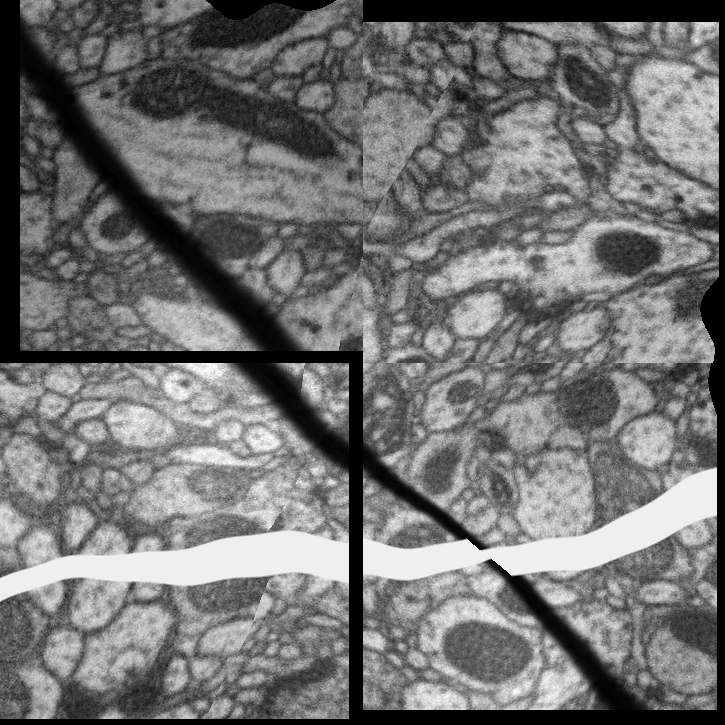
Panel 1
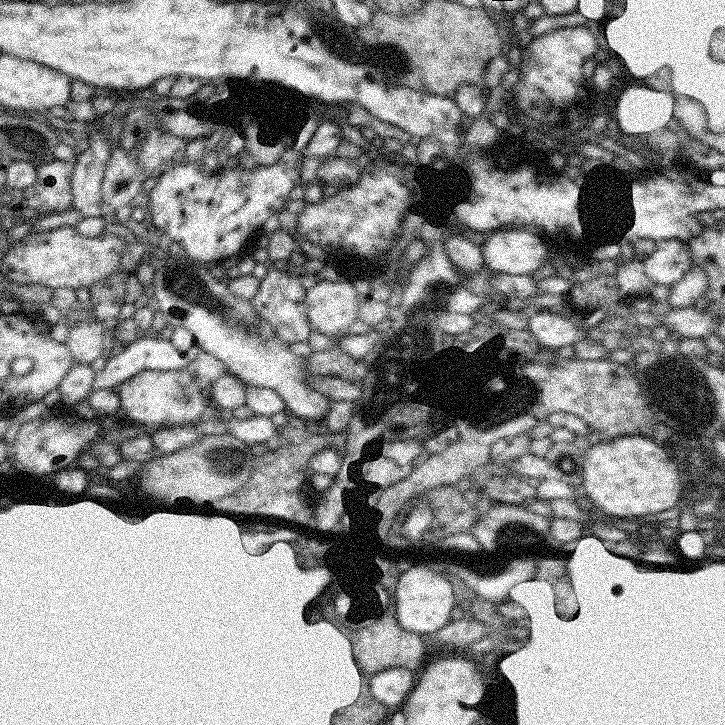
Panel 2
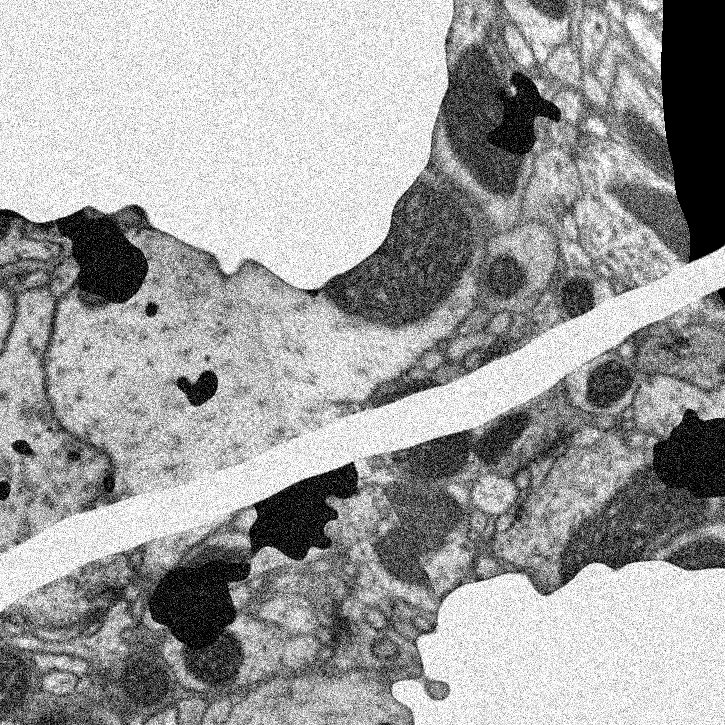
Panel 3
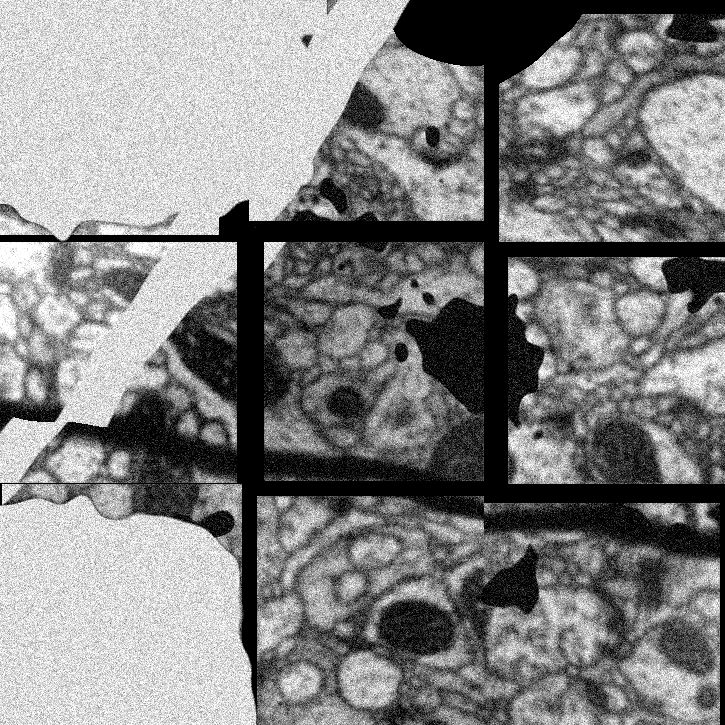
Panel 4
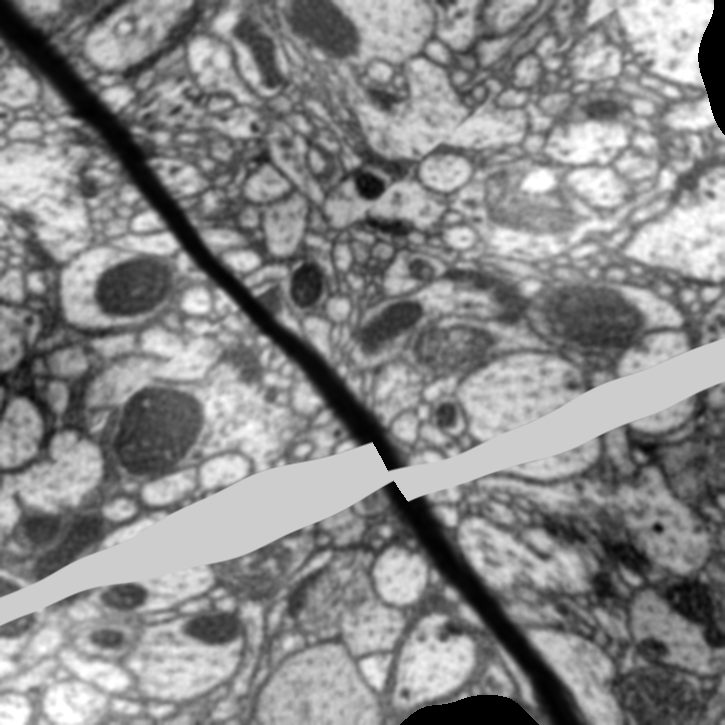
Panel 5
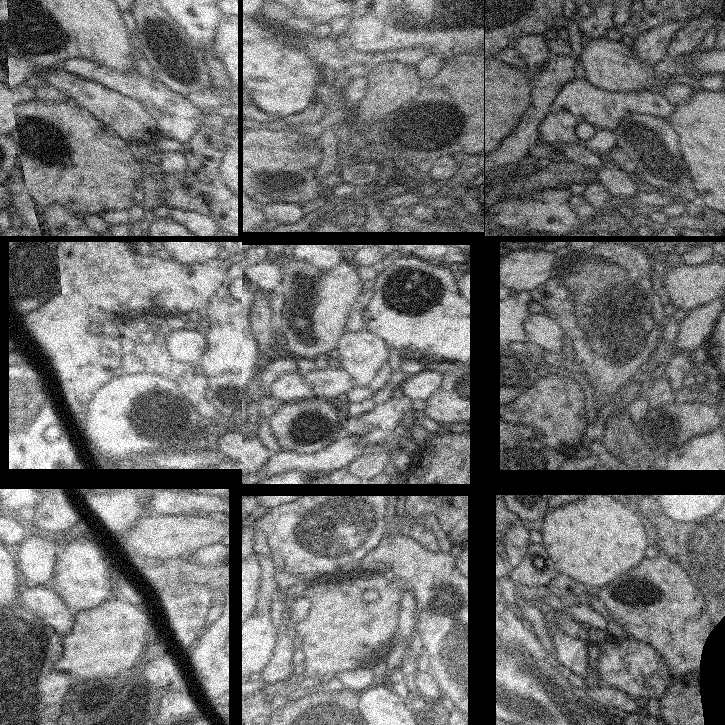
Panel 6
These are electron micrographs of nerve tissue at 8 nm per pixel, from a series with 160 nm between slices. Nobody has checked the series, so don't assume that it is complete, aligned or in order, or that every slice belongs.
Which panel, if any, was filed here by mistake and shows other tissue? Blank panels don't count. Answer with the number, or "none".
3

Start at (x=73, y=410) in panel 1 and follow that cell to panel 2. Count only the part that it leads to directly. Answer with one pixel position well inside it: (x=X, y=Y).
(x=145, y=354)

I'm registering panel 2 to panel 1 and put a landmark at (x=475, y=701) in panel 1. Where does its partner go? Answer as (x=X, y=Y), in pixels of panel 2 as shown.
(x=455, y=591)

